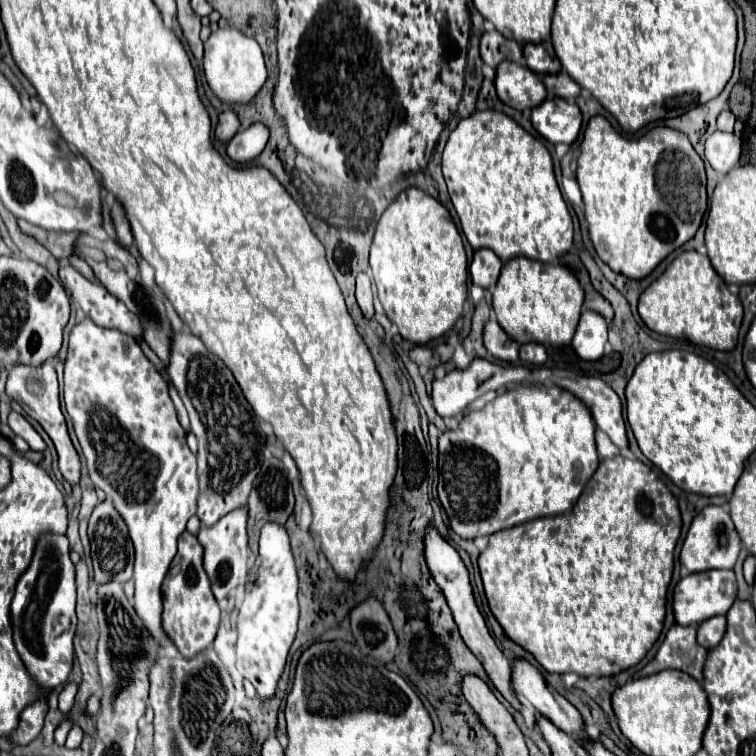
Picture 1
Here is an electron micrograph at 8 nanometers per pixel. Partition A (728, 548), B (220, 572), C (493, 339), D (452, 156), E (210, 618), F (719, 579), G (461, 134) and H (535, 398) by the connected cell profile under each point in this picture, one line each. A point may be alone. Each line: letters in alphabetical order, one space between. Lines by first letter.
A
B
C
D G
E
F
H

